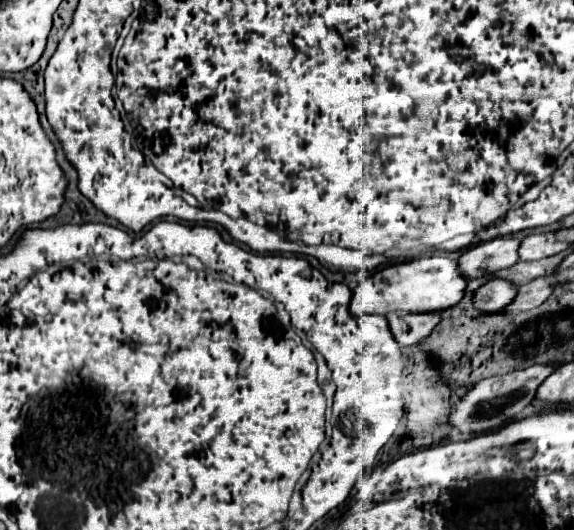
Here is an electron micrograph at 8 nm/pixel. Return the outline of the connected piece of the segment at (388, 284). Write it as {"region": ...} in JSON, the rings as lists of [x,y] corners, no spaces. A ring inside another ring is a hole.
{"region":[[[430,257],[414,259],[408,263],[398,263],[376,271],[372,277],[358,283],[352,295],[350,309],[356,317],[368,315],[388,315],[394,309],[406,311],[444,311],[462,301],[468,279],[458,267],[458,259],[450,257]]]}

